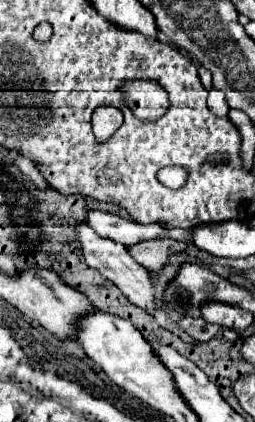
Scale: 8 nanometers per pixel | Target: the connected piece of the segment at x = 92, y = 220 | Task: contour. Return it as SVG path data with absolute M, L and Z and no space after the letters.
M99 209L87 211L87 223L107 239L123 243L125 247L141 239L171 238L186 243L192 242L193 229L166 229L161 225L141 225L121 215L113 215Z

